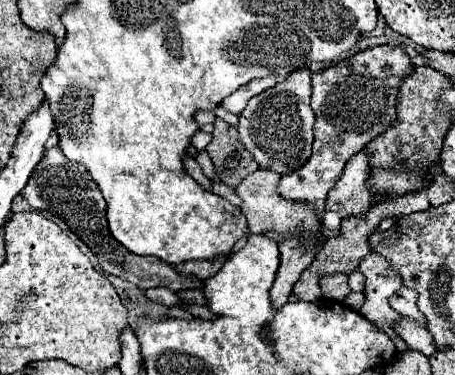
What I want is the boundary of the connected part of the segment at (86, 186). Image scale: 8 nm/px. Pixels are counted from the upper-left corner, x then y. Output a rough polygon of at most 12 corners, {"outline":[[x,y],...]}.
{"outline":[[59,147],[21,193],[93,251],[105,273],[139,289],[201,289],[157,257],[109,235],[107,205],[83,165]]}

